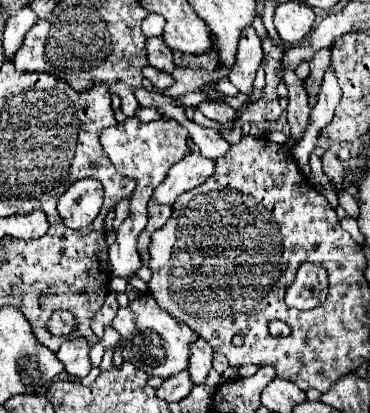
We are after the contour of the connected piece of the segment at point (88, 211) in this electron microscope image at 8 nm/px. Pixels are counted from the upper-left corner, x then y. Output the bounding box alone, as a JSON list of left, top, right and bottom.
[57,178,103,228]

